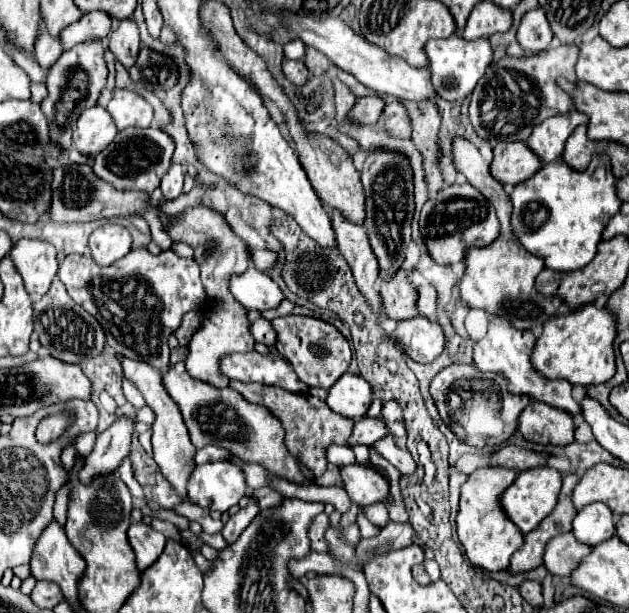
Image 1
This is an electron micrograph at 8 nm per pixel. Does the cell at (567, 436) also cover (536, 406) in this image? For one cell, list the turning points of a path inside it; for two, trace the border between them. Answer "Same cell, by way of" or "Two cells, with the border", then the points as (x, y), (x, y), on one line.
Same cell, by way of (562, 425)

